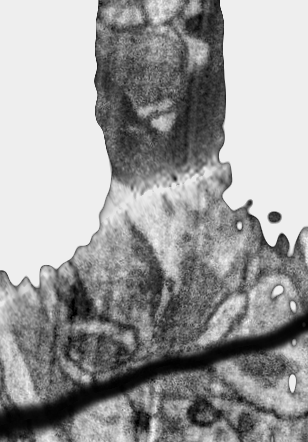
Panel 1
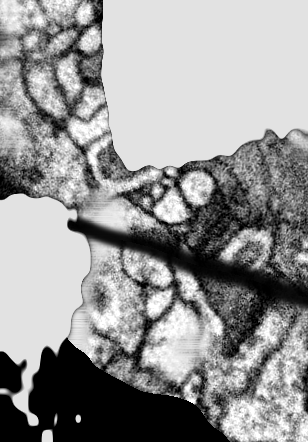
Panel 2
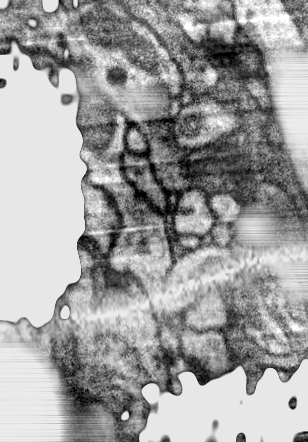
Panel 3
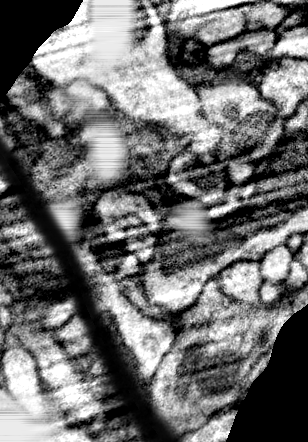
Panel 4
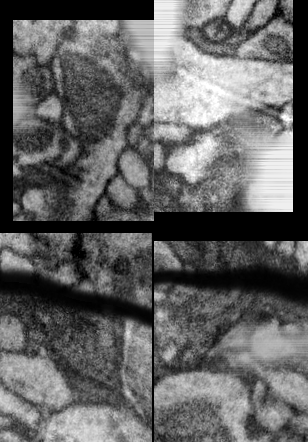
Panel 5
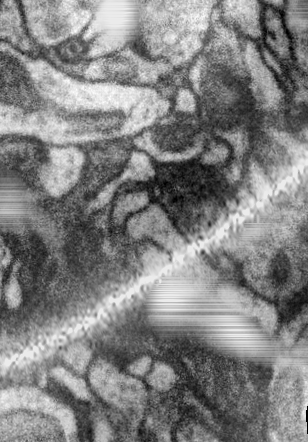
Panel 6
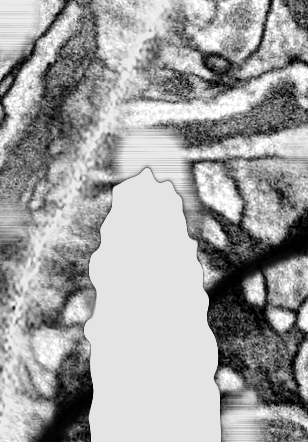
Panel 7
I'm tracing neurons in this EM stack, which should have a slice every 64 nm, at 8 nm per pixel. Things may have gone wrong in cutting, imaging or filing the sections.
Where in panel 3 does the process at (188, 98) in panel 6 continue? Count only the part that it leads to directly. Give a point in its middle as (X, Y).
(135, 142)

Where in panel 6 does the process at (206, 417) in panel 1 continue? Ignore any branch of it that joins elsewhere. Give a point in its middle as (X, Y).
(71, 50)

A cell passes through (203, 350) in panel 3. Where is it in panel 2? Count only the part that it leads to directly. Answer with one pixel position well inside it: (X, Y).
(93, 96)

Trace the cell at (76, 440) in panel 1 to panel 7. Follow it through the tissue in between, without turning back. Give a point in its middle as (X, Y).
(132, 10)

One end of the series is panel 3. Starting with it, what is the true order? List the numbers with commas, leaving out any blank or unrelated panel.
3, 2, 4, 5, 6, 7, 1

